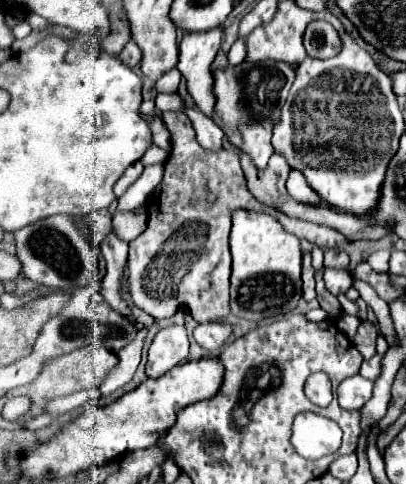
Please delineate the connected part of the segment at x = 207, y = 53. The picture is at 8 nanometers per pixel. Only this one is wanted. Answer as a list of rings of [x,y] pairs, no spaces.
[[[222,27],[204,33],[184,33],[180,41],[178,71],[188,81],[188,93],[196,101],[198,109],[206,115],[214,115],[212,97],[212,73],[210,65],[222,43]]]

